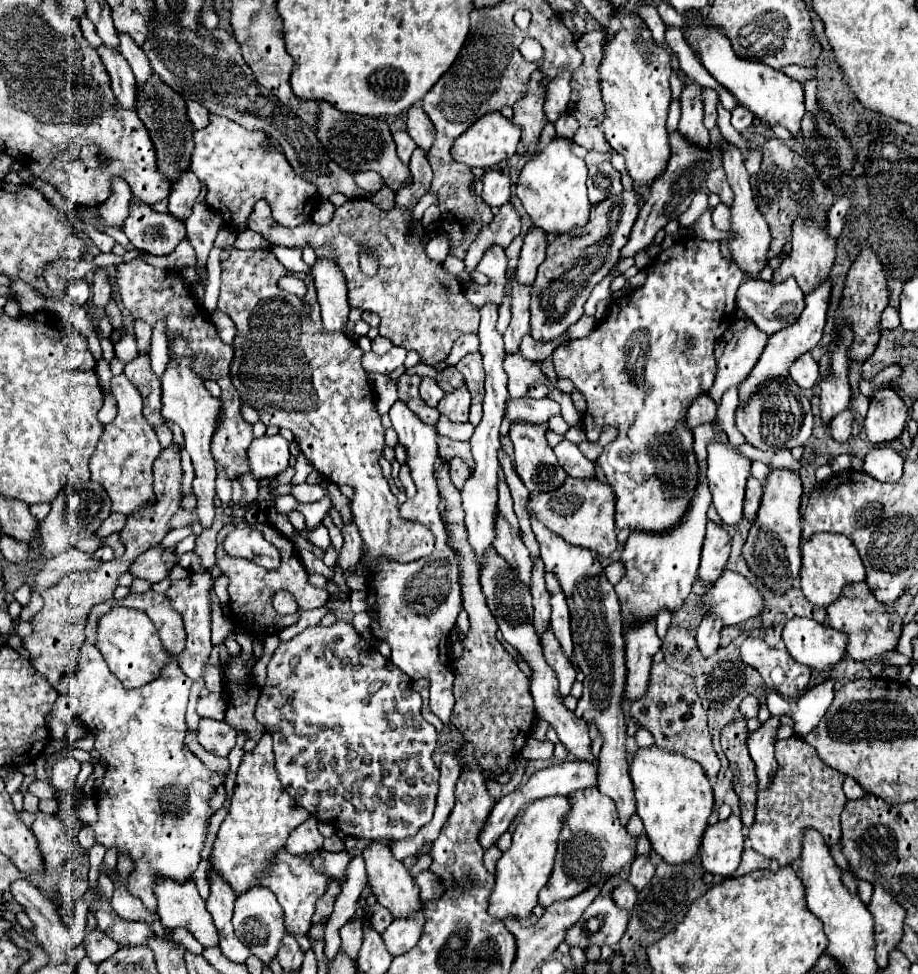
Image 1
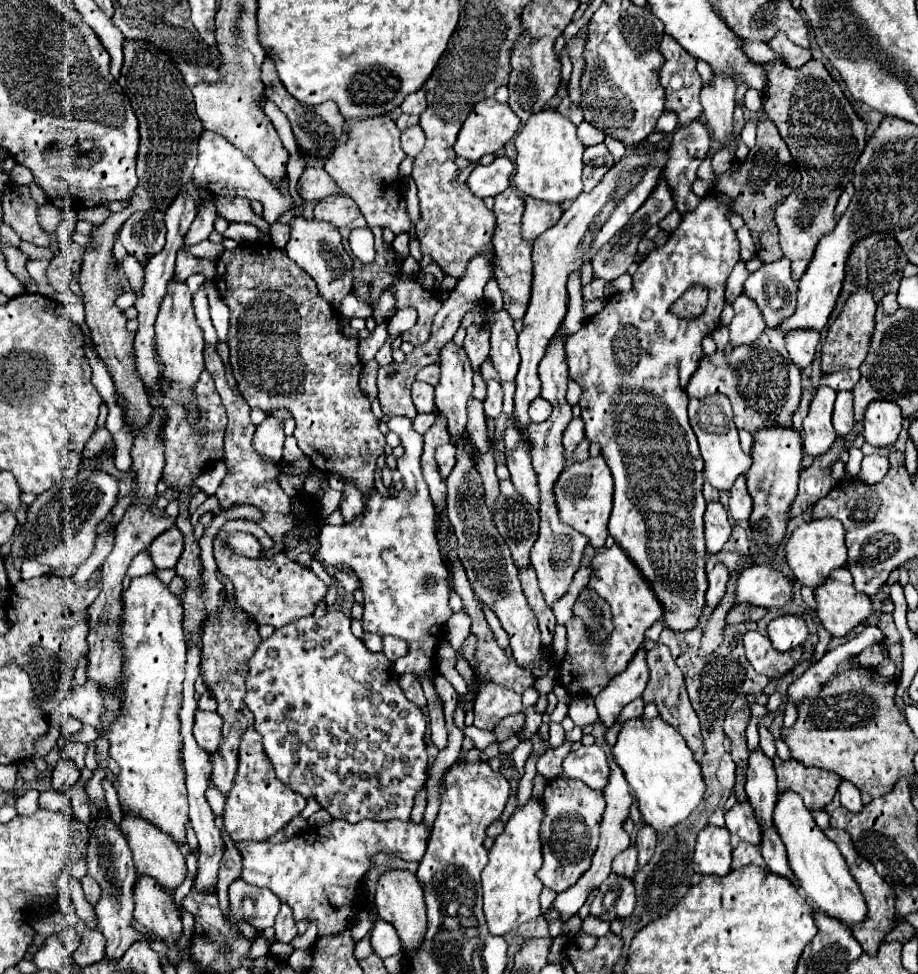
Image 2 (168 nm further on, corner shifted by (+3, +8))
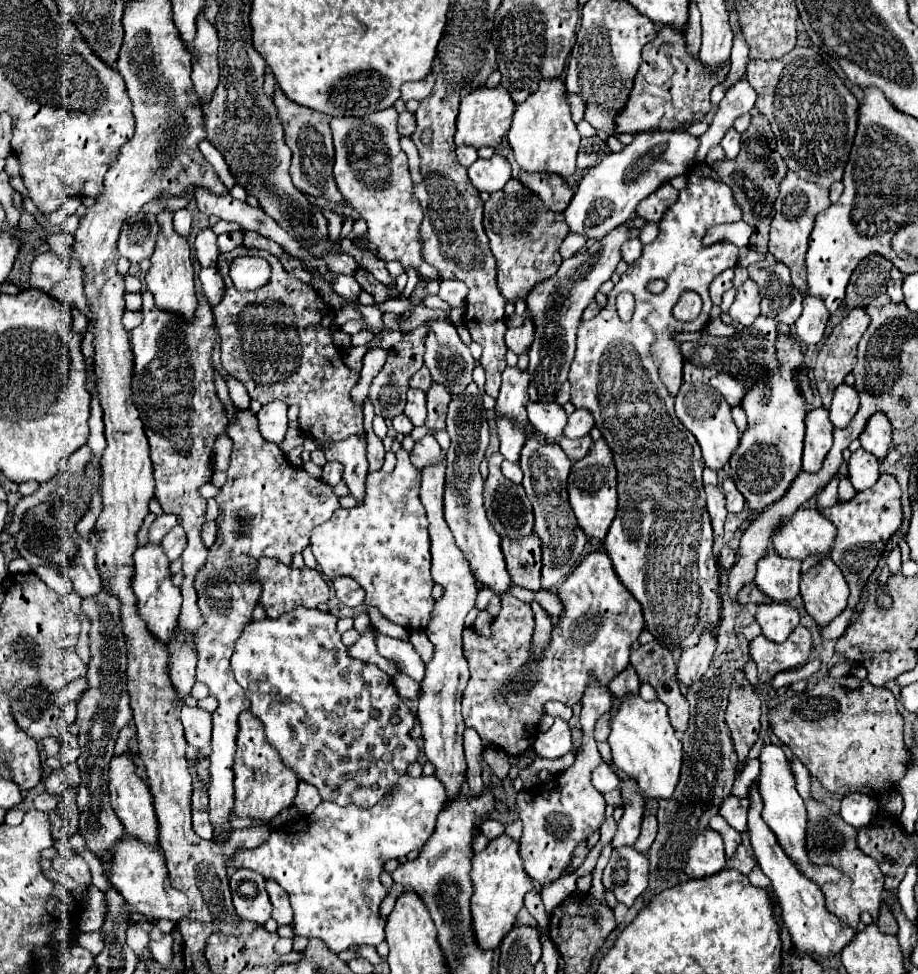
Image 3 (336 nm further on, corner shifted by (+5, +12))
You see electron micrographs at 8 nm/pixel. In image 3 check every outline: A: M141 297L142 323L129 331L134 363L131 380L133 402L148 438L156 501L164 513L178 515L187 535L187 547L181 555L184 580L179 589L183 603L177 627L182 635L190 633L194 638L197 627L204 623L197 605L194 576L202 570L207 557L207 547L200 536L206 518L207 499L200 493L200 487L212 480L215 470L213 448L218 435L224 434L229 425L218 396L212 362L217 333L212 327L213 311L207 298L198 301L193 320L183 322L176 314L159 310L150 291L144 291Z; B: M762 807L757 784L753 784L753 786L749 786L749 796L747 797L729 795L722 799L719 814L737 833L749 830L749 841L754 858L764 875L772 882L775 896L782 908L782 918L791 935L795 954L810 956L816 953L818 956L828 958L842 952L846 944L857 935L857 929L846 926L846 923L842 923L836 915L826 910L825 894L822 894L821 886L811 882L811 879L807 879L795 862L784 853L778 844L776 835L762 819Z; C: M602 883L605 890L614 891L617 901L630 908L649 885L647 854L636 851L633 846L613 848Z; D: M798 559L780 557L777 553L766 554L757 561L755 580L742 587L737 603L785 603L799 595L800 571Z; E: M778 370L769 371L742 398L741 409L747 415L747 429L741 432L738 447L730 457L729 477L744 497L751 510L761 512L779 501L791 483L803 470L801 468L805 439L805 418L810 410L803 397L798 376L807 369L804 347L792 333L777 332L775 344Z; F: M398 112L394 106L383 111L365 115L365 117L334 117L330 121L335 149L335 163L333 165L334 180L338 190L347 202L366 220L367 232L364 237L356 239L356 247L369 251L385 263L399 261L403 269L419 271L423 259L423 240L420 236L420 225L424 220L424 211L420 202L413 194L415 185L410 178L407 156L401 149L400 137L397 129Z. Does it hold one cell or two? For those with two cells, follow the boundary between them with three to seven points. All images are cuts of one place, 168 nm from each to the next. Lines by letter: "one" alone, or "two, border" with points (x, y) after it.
A: one
B: two, border (747, 797), (746, 813), (747, 829)
C: one
D: two, border (755, 580), (754, 584), (773, 601)
E: one
F: one

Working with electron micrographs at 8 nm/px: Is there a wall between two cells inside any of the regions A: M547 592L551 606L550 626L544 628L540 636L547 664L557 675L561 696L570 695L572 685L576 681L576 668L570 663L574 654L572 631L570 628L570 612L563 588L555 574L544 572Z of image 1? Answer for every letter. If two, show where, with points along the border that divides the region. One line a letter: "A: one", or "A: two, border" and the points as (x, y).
A: two, border (550, 625), (562, 651), (569, 658)

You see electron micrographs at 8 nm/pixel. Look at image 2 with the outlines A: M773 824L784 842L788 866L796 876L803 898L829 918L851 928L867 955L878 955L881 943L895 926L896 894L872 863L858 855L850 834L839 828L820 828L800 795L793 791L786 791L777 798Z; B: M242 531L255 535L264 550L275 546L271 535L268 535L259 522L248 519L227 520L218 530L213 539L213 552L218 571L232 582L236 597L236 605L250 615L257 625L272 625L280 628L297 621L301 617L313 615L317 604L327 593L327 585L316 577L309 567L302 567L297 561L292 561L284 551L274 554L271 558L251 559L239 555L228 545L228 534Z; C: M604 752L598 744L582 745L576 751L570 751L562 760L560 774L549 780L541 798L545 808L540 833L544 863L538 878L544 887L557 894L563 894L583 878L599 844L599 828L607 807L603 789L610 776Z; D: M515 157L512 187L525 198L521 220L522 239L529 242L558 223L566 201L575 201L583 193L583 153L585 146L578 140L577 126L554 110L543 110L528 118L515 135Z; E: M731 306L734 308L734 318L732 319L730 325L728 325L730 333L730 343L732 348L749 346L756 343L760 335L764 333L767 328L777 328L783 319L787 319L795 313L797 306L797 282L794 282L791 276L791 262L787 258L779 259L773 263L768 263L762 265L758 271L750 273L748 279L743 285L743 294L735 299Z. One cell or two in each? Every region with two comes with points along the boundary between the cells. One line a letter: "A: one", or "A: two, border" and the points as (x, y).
A: two, border (825, 830), (824, 833), (844, 859), (867, 906), (863, 921), (850, 927)
B: one
C: two, border (557, 778), (577, 779), (592, 788), (602, 790)
D: two, border (525, 198), (531, 196), (540, 201), (554, 202), (559, 206)
E: two, border (742, 294), (745, 294), (759, 309), (767, 327)

